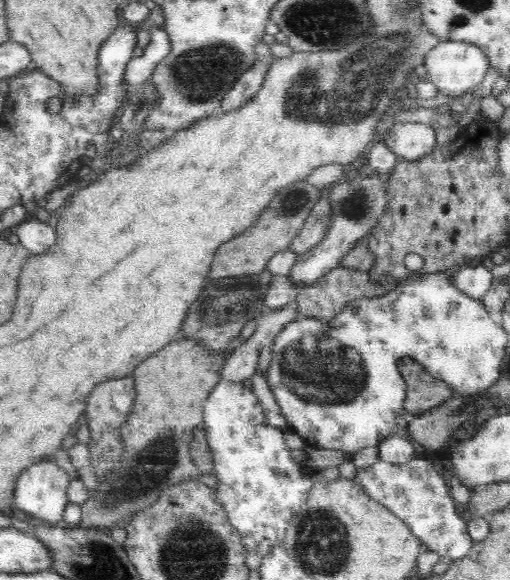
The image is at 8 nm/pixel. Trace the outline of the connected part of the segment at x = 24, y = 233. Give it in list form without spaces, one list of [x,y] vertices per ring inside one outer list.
[[[34,219],[20,222],[16,227],[19,243],[30,253],[44,254],[56,243],[56,230],[51,225]]]

